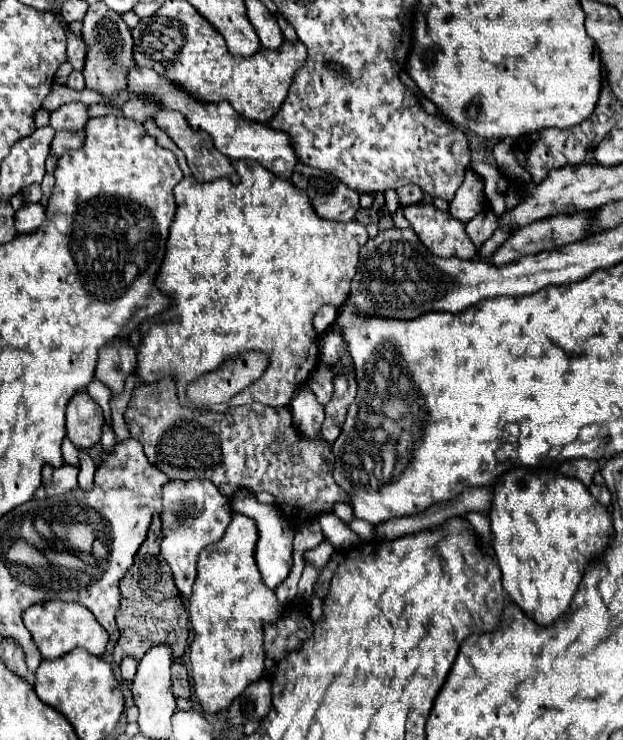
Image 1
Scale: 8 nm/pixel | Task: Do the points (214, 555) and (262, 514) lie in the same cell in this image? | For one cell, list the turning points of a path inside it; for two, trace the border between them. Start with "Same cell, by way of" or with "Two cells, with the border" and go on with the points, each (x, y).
Two cells, with the border (233, 514), (245, 515), (256, 522), (257, 541), (255, 550), (253, 550), (253, 556), (256, 560), (258, 571), (262, 576), (262, 581), (265, 584)

